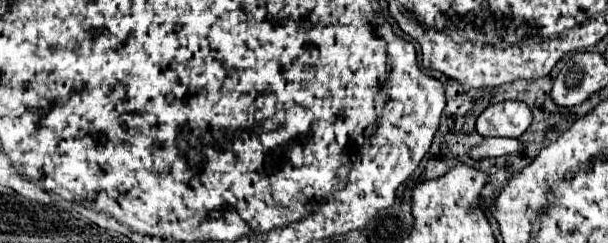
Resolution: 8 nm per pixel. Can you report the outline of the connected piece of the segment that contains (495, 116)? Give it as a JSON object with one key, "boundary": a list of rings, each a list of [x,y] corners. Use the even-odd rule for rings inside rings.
{"boundary":[[[502,101],[486,107],[476,119],[482,137],[520,137],[532,123],[532,111],[522,101]]]}

